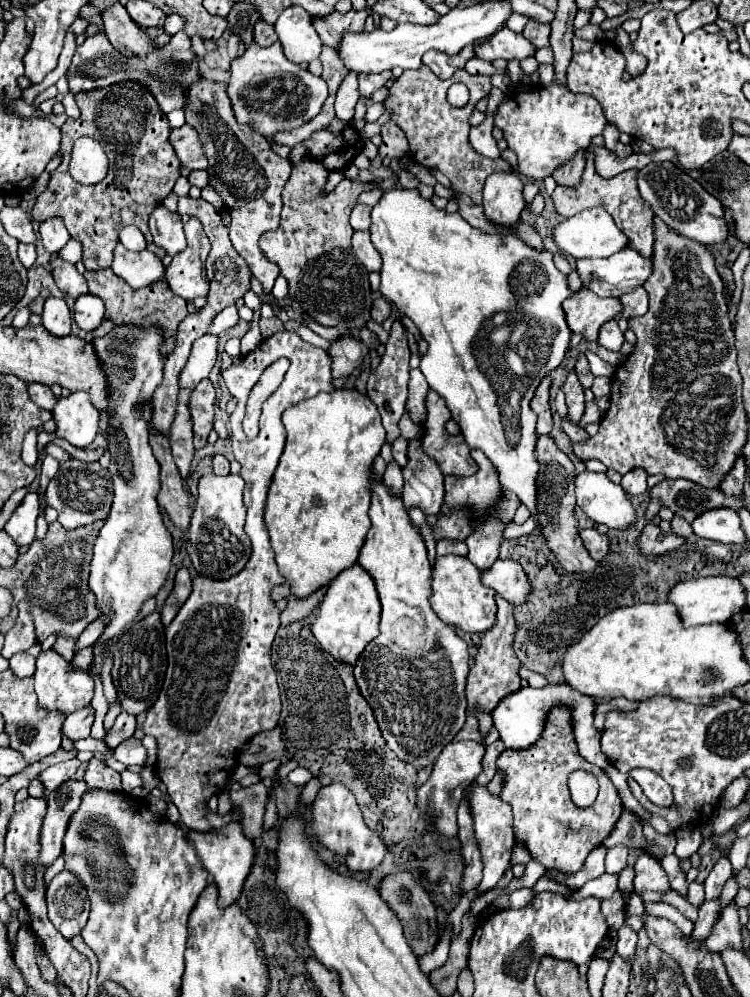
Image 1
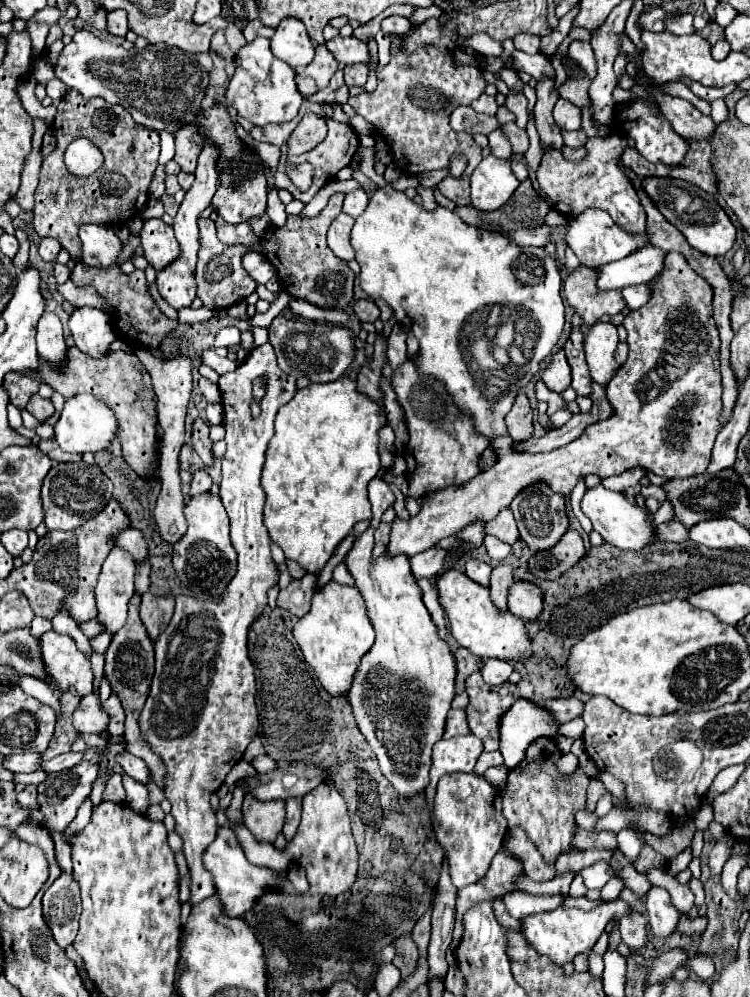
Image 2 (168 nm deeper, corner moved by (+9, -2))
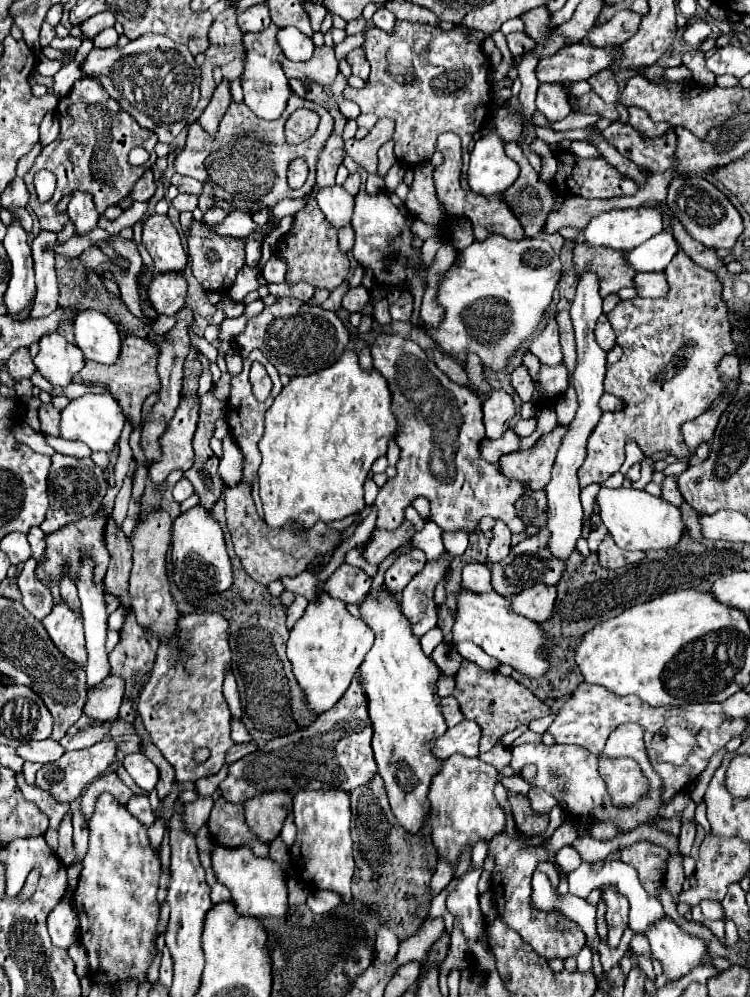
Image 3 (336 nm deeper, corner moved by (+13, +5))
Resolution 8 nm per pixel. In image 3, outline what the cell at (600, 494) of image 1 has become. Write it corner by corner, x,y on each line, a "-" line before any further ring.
601,489
597,495
599,515
609,529
613,541
625,551
649,551
649,549
671,549
687,533
681,509
663,497
653,497
639,489

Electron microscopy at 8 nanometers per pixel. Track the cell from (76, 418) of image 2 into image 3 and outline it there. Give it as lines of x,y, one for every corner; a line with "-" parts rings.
83,395
79,399
73,399
63,411
61,411
61,437
71,441
83,441
93,451
111,451
125,425
125,415
119,407
119,403
109,395

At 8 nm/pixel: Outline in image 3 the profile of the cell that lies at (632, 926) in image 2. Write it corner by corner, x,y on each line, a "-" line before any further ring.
605,885
601,887
601,899
605,901
607,905
607,911
605,911
605,921
607,921
607,929
609,929
609,935
607,935
607,943
609,947
617,947
619,945
619,939
623,935
623,931
627,929
627,915
629,915
629,903
627,899
611,885

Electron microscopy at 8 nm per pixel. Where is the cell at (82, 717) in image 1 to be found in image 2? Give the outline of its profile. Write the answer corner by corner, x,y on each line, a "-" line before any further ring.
89,694
85,698
81,698
79,708
73,712
73,726
79,734
97,734
101,730
107,728
109,716
101,710
101,702
99,696

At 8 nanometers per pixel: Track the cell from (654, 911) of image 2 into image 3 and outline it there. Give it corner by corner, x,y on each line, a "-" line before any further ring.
665,917
661,923
655,923
649,929
649,943
653,957
663,965
667,981
677,981
685,977
691,969
703,963
703,955
707,953
707,941
683,933
679,925

